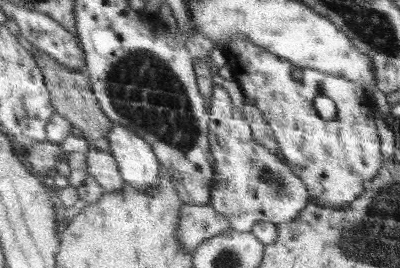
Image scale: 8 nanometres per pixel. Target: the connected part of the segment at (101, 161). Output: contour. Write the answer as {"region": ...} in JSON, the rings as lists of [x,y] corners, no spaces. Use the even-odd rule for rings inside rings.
{"region":[[[90,147],[85,155],[88,160],[87,173],[96,180],[97,184],[108,193],[122,190],[125,182],[120,176],[115,159],[108,151]]]}

